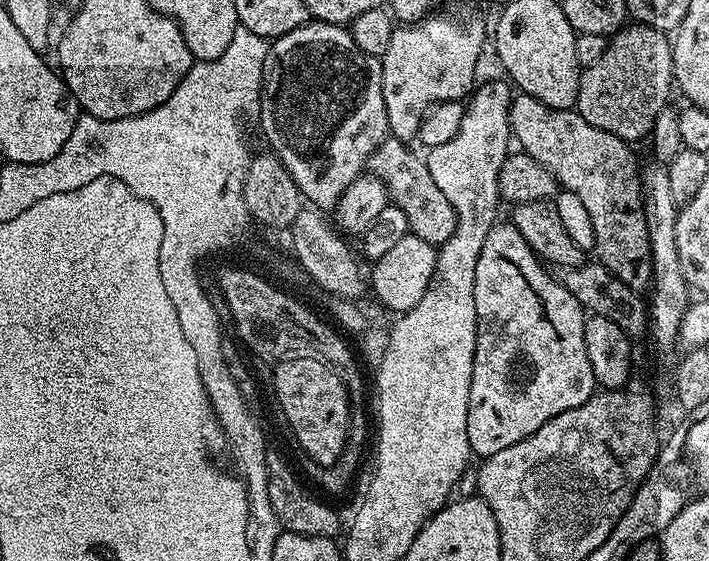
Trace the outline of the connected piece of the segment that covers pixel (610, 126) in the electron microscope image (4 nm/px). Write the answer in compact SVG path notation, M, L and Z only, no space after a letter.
M633 23L608 40L608 48L598 62L581 71L575 111L590 126L635 142L651 133L658 114L666 106L668 91L673 88L671 39L644 24Z

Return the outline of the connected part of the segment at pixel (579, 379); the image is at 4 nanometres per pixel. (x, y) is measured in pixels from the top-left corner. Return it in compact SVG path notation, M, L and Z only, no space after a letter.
M511 222L497 223L495 228L486 234L486 242L482 242L482 254L478 254L478 266L474 266L474 310L476 311L476 349L474 350L474 366L472 367L472 381L470 382L470 402L466 414L466 438L472 447L472 456L487 458L498 454L498 450L506 450L506 446L514 446L514 442L522 442L522 438L530 438L538 426L546 426L550 418L558 414L566 414L566 410L574 410L574 406L582 406L597 391L598 385L594 378L594 370L590 370L590 358L586 358L586 340L584 338L584 322L586 310L566 290L564 284L548 272L539 256L530 250L526 238L518 234L518 230Z

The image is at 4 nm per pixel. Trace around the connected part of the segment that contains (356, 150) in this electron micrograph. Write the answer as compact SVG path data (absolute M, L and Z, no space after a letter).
M309 22L300 28L290 30L290 34L282 34L277 40L271 41L268 53L264 59L264 77L260 83L258 107L260 107L260 128L264 131L265 138L268 139L269 145L267 144L267 147L282 162L282 166L288 171L290 178L294 178L301 197L309 205L315 206L320 210L325 210L324 208L330 210L335 207L338 198L365 171L368 160L374 154L374 150L389 135L386 102L382 98L382 66L380 65L380 57L371 56L362 50L358 50L351 31L347 27L338 24Z

